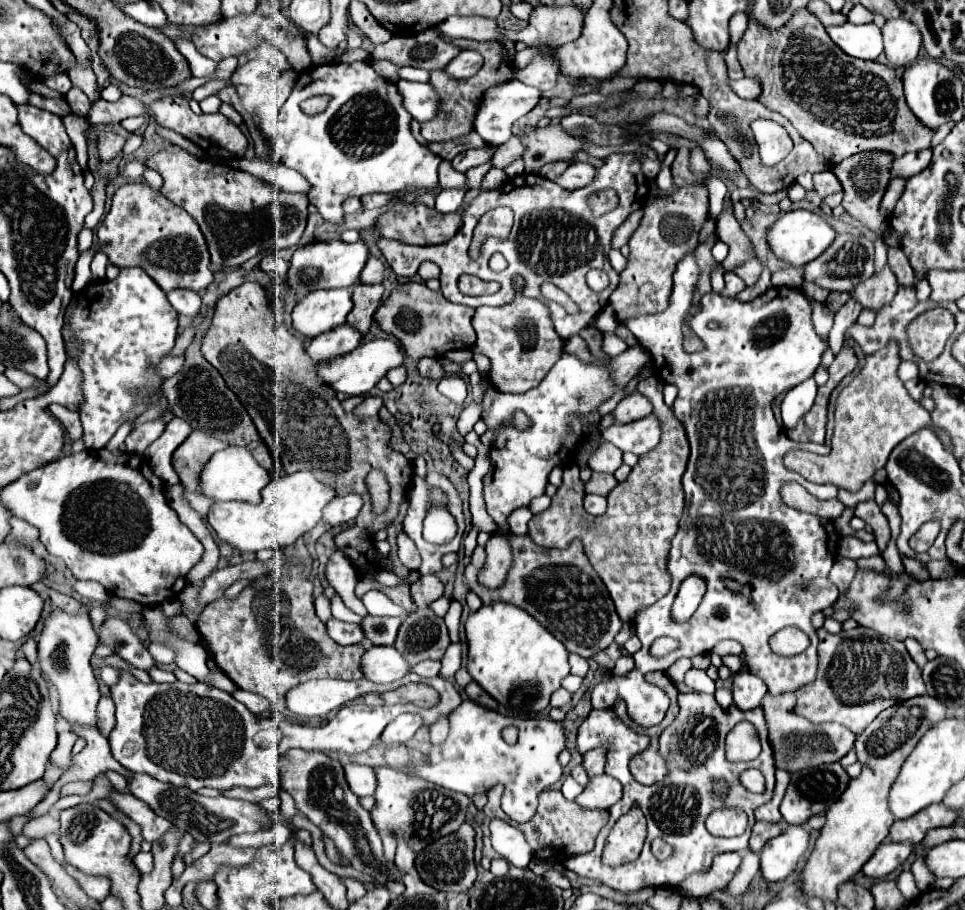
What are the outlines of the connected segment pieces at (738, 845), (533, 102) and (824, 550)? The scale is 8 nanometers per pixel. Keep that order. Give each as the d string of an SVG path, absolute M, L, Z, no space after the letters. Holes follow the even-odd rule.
M679 694L679 704L681 704L681 712L675 718L675 722L663 730L661 734L661 754L667 760L669 766L669 776L655 784L655 786L639 786L635 782L635 778L631 774L627 774L627 756L621 752L621 724L619 724L619 716L615 714L615 710L591 710L591 714L585 718L585 722L581 724L581 730L577 732L577 748L581 752L587 752L599 744L609 742L611 750L607 754L607 764L605 764L605 774L617 778L623 784L623 798L613 804L609 808L611 818L607 822L607 826L599 832L597 836L597 844L591 852L587 854L579 854L579 856L569 856L563 866L583 878L591 878L597 880L601 884L607 884L619 892L635 892L641 890L645 886L681 886L685 882L687 876L695 874L695 872L707 872L711 866L711 860L717 854L723 852L735 852L735 850L747 850L749 844L749 836L751 836L751 826L755 824L753 812L755 808L767 804L773 796L773 786L775 786L775 764L773 764L773 750L769 746L767 740L767 726L763 720L763 710L755 708L751 712L741 712L735 704L725 712L717 700L711 694ZM749 720L759 734L761 740L761 754L757 760L753 762L729 762L725 758L725 736L727 732L743 722ZM747 768L759 768L765 778L765 794L751 794L747 792L741 782L739 782L739 774ZM711 778L723 778L725 782L729 782L731 786L731 794L729 798L723 802L719 798L715 798L711 794ZM633 804L639 804L643 814L647 816L647 838L645 838L645 846L639 854L639 858L631 864L619 864L619 866L605 866L601 862L601 854L605 848L605 838L609 836L613 824L631 810ZM717 808L741 808L747 816L749 816L749 826L745 830L743 836L739 838L715 838L707 832L705 828L705 818L717 810ZM653 838L663 838L665 842L669 842L675 852L669 860L665 862L657 862L651 854L651 840Z
M509 80L509 82L503 82L503 84L489 88L483 94L481 104L479 104L479 112L477 112L477 118L475 118L475 132L487 144L493 144L493 146L505 144L511 138L513 122L519 120L521 116L525 116L529 110L533 110L537 106L539 98L541 98L541 92L537 88L521 84L519 80Z
M681 276L681 280L673 282L673 294L669 300L669 306L661 314L645 314L637 318L627 318L623 324L633 332L633 336L651 352L655 374L663 378L669 384L675 384L679 388L679 396L673 404L673 414L683 420L687 438L691 444L691 456L687 464L687 472L683 476L683 488L685 488L685 512L679 522L679 530L671 542L669 550L669 560L667 560L667 572L671 576L671 590L665 594L661 600L655 604L639 610L633 618L635 632L639 640L643 642L641 650L633 654L635 668L621 676L621 678L611 678L601 684L597 684L591 692L591 702L593 708L611 708L617 698L623 698L627 702L629 714L635 722L641 726L653 726L659 724L665 718L665 712L669 708L670 700L666 693L660 688L647 683L645 674L655 672L655 670L667 670L675 660L687 656L693 658L697 654L709 652L719 640L731 638L737 640L743 646L745 652L745 664L749 670L763 678L771 694L783 694L783 692L795 692L801 686L809 684L815 680L817 674L817 630L811 624L811 616L817 610L823 610L831 604L835 604L839 592L837 586L829 580L831 566L835 562L835 552L837 552L837 532L833 530L833 524L825 518L819 518L815 514L803 514L791 506L787 506L781 500L781 488L789 482L797 482L803 488L807 488L809 494L813 494L819 500L835 498L839 488L833 484L817 486L807 482L803 476L793 474L783 468L781 458L785 452L801 448L801 450L811 450L815 454L829 454L827 446L819 446L813 442L795 442L791 440L777 424L771 402L775 396L781 392L791 390L793 386L801 384L803 380L811 378L817 366L821 364L823 352L829 348L829 342L819 338L815 328L813 328L813 306L809 298L793 288L779 292L775 288L767 290L765 294L757 296L751 302L737 302L719 294L707 294L699 302L699 310L695 314L689 314L693 306L693 290L695 284L693 280L687 280ZM711 320L717 320L721 324L719 330L709 330L707 324ZM683 326L691 326L691 330L701 338L705 348L695 354L687 354L683 350ZM697 574L707 582L707 594L703 596L703 602L699 604L699 610L687 620L677 624L671 618L671 606L675 600L675 594L681 586L681 582L689 576ZM723 578L733 578L741 584L747 584L751 588L753 600L747 604L741 604L741 596L733 594L731 590L725 588ZM785 626L797 626L801 628L809 638L811 646L807 652L797 654L795 658L779 658L771 652L769 648L769 638ZM659 636L671 636L679 640L679 648L671 652L665 658L653 658L649 656L649 646L653 644L655 638Z

